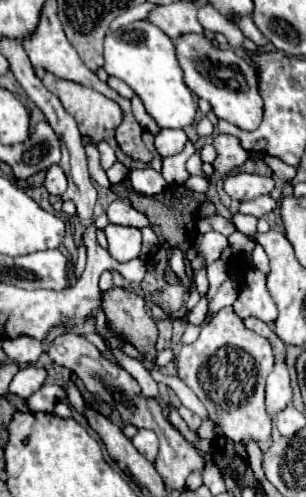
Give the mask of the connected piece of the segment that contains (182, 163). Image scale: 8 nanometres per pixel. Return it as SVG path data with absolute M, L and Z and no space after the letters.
M188 140L181 153L163 158L161 173L169 185L183 184L189 178L186 161L193 153L195 153L194 145Z

